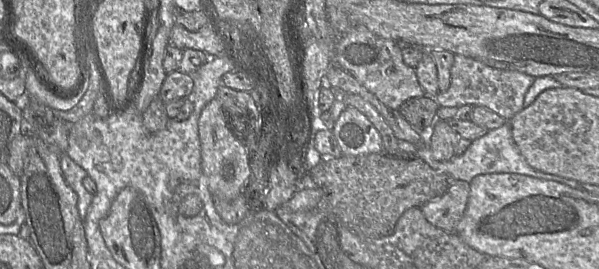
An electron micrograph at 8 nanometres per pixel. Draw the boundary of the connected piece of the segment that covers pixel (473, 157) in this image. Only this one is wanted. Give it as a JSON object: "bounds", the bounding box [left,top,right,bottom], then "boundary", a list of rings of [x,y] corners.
{"bounds":[397,122,582,188],"boundary":[[[508,122],[499,128],[488,130],[484,136],[473,140],[465,153],[460,156],[454,156],[448,161],[435,160],[429,147],[429,132],[420,133],[422,133],[422,143],[413,144],[407,141],[399,140],[397,143],[398,151],[405,155],[415,155],[426,162],[434,170],[447,174],[452,181],[465,181],[470,183],[473,178],[482,174],[514,173],[556,182],[559,181],[560,183],[562,182],[563,184],[571,185],[572,188],[582,187],[582,185],[575,180],[563,178],[554,174],[544,173],[532,168],[517,147],[513,139],[511,125]]]}

